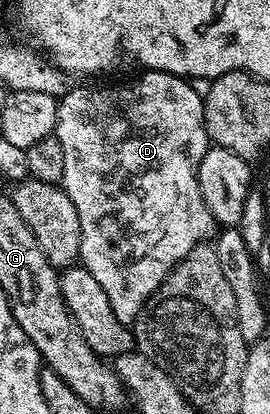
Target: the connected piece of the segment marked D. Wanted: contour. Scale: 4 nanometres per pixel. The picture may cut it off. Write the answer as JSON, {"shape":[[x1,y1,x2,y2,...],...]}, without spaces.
{"shape":[[148,72,136,75,132,84,111,84,108,88,71,88,64,91,58,101,57,122,53,135,61,142,61,151,65,154,65,174,62,187,69,194,73,206,77,206,77,218,81,218,81,250,79,259,82,267,97,278,101,290,109,294,109,306,113,314,117,314,117,322,128,326,134,325,135,317,143,309,147,299,161,286,161,282,200,242,207,242,216,235,217,225,213,214,209,214,209,206,205,206,205,198,201,198,199,185,199,167,201,158,205,158,209,141,203,117,203,97,193,90,191,80,182,76,174,76,168,72]]}

